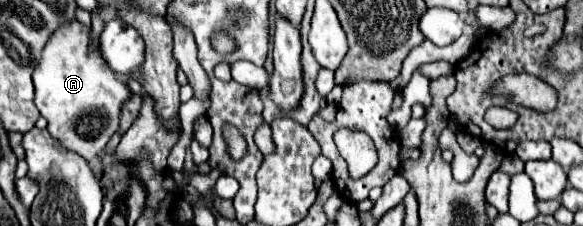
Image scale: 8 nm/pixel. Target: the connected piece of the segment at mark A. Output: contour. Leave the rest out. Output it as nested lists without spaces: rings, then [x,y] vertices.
[[[79,22],[59,28],[43,50],[41,64],[33,74],[35,84],[35,106],[47,120],[49,134],[59,140],[59,144],[71,152],[77,152],[85,160],[93,160],[109,142],[109,138],[119,130],[119,116],[123,102],[131,96],[125,82],[117,80],[115,72],[101,60],[99,50],[89,50],[89,28]]]

